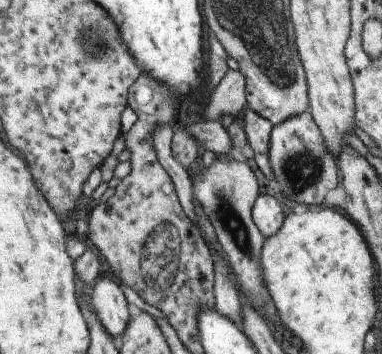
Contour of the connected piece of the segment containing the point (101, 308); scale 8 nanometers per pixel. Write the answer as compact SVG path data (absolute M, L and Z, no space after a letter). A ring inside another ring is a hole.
M102 277L93 285L91 304L111 337L122 334L130 320L128 302L120 284Z

